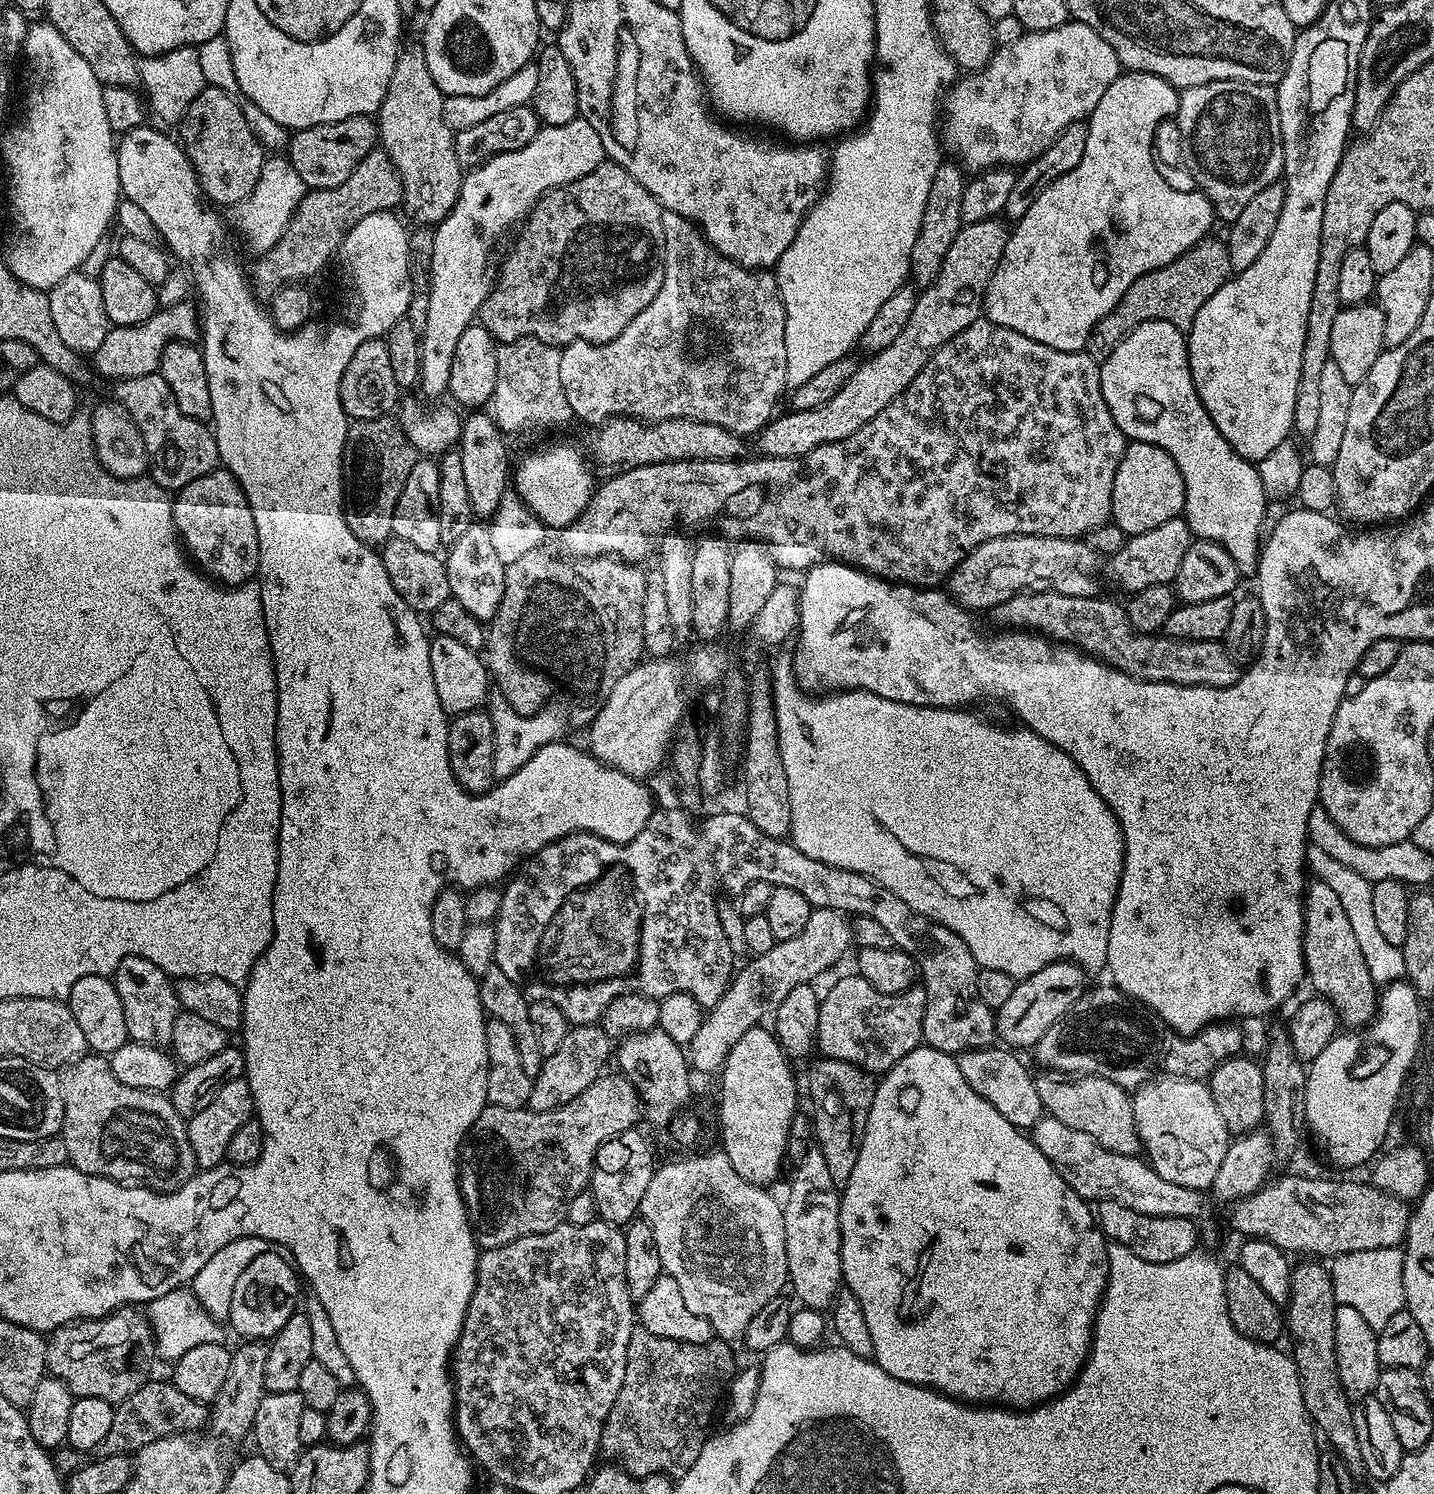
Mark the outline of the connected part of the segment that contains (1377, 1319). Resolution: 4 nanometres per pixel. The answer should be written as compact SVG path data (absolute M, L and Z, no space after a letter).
M1400 1248L1358 1250L1354 1254L1337 1256L1330 1264L1336 1299L1354 1306L1354 1310L1358 1310L1358 1314L1378 1330L1386 1326L1394 1314L1405 1311L1403 1269L1404 1253Z

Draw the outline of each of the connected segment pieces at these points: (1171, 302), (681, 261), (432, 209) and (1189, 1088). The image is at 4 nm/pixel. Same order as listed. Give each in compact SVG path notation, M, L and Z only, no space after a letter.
M1213 238L1198 241L1193 248L1174 258L1174 262L1158 270L1150 270L1133 282L1130 290L1122 294L1118 306L1114 306L1114 310L1094 326L1088 339L1088 356L1098 362L1110 358L1118 342L1122 342L1135 328L1148 324L1151 320L1165 320L1181 330L1191 328L1198 310L1202 310L1202 306L1210 302L1210 294L1217 292L1229 280L1231 272L1227 244Z
M665 212L662 218L662 230L664 231L664 277L662 290L658 290L654 302L650 302L650 306L646 306L646 310L642 310L642 314L638 314L638 318L634 318L634 322L630 322L630 326L626 326L626 330L622 330L622 334L618 334L618 338L610 342L591 344L585 340L579 340L573 344L563 345L560 361L562 362L562 390L566 390L566 402L570 402L570 410L577 421L585 420L593 426L599 426L617 416L626 416L645 422L690 419L712 423L714 426L724 427L726 431L748 438L751 432L752 435L759 433L760 429L773 419L777 411L775 410L776 403L779 402L784 388L789 387L786 374L786 310L782 306L778 282L771 271L742 268L734 261L721 256L705 240L703 231L692 221L682 218L682 214Z
M405 43L396 56L394 74L390 74L390 86L386 90L386 98L380 103L380 110L375 121L379 147L388 155L390 162L400 175L404 191L403 215L409 221L417 220L415 223L420 226L435 226L446 218L446 214L450 214L454 202L458 202L460 187L465 178L462 165L458 162L455 135L452 128L446 126L446 118L442 114L444 98L444 93L430 74L430 66L426 66L423 47L419 43Z
M1183 1076L1156 1079L1149 1079L1148 1083L1141 1084L1131 1093L1134 1122L1146 1159L1155 1172L1166 1178L1166 1182L1178 1182L1178 1186L1201 1190L1211 1189L1218 1166L1222 1166L1222 1158L1226 1158L1230 1133L1226 1122L1222 1122L1222 1114L1218 1114L1218 1106L1214 1106L1208 1085L1202 1080L1186 1080Z

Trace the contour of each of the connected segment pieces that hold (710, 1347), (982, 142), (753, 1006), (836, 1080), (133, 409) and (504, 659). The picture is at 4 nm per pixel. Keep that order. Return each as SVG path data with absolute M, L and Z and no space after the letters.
M640 1328L638 1334L633 1335L632 1341L630 1342L630 1346L628 1347L628 1353L626 1354L626 1378L622 1378L622 1390L618 1390L618 1398L614 1402L614 1406L610 1410L610 1414L606 1418L606 1422L604 1423L604 1429L602 1430L602 1438L600 1439L600 1450L601 1453L606 1457L609 1456L609 1461L615 1462L619 1467L623 1468L624 1471L628 1472L632 1476L667 1476L669 1478L679 1478L682 1474L686 1474L686 1470L690 1470L690 1466L694 1466L695 1460L698 1458L698 1454L702 1454L702 1446L708 1440L710 1435L710 1429L708 1427L712 1424L712 1415L716 1412L716 1403L718 1405L721 1403L722 1397L725 1395L726 1389L729 1384L733 1380L733 1376L738 1371L738 1363L736 1364L736 1356L732 1353L733 1345L729 1343L729 1341L721 1340L719 1338L713 1338L711 1340L707 1340L705 1344L691 1344L690 1342L678 1342L674 1338L658 1338L658 1334L650 1334L650 1330L646 1330L645 1328Z
M1069 22L1054 30L1025 32L1018 42L999 46L990 62L977 72L961 75L942 100L942 144L953 152L955 159L969 173L979 174L990 168L1023 166L1042 154L1070 126L1079 120L1087 121L1094 106L1106 94L1110 82L1118 78L1122 65L1114 46L1090 26Z
M815 908L806 922L805 929L794 938L777 941L777 944L766 951L766 953L755 956L741 971L733 975L722 998L712 1009L707 1011L702 1026L688 1045L688 1057L691 1067L700 1072L717 1073L724 1065L734 1043L738 1042L746 1034L747 1030L757 1027L766 1014L775 1013L776 1006L780 1005L782 999L786 998L794 987L815 981L815 977L834 965L846 952L849 946L853 945L851 921L841 912L832 908Z
M829 1056L813 1059L812 1062L812 1069L808 1072L808 1096L812 1099L810 1119L814 1144L826 1158L826 1167L834 1182L844 1186L854 1170L854 1162L858 1162L858 1150L862 1146L866 1122L870 1120L870 1106L874 1106L877 1096L878 1080L873 1073Z
M159 372L146 374L142 378L130 378L129 380L115 381L115 399L124 405L130 418L134 418L134 426L142 434L142 442L146 446L148 455L147 475L158 486L169 490L179 490L185 488L194 478L202 478L202 474L210 474L217 471L220 464L220 455L216 445L216 433L203 420L195 420L182 410L178 410L178 402L174 402L174 394L170 394L170 386L166 386L166 378L162 378Z
M543 547L530 550L504 569L506 590L502 602L498 602L498 614L494 614L486 628L490 680L495 691L524 716L541 711L547 705L544 703L552 696L552 683L556 683L568 699L567 719L588 726L618 680L645 655L642 606L649 581L644 580L644 572L640 569L643 567L615 556L565 558L544 551Z

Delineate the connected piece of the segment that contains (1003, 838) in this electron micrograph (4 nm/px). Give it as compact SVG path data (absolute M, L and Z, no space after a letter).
M780 656L773 662L770 679L772 682L772 697L776 703L776 729L778 730L778 738L780 739L780 751L783 752L782 766L786 766L786 778L792 791L792 830L790 840L791 843L797 846L802 845L803 852L810 858L814 858L818 862L824 862L826 866L830 866L831 868L841 868L854 874L860 874L866 878L870 878L876 884L882 885L886 890L890 890L890 894L896 894L898 898L902 898L902 902L906 902L906 906L910 906L910 910L914 910L918 914L922 914L926 918L938 922L946 930L952 930L954 934L958 934L958 938L962 938L962 942L966 942L966 946L970 946L970 954L974 954L976 963L980 968L1002 970L1002 974L1010 974L1018 982L1025 980L1030 974L1038 974L1038 970L1044 968L1044 956L1048 956L1048 942L1052 942L1052 934L1050 932L1060 930L1056 922L1070 922L1070 920L1110 920L1110 918L1092 918L1092 912L1076 912L1078 902L1080 902L1080 894L1082 894L1082 890L1078 890L1078 886L1080 886L1080 860L1082 860L1082 856L1088 850L1088 830L1086 830L1084 820L1082 820L1082 816L1078 812L1086 804L1102 802L1102 798L1090 786L1090 782L1083 770L1060 748L1050 742L1046 742L1041 736L1034 734L1028 728L1021 727L1019 729L1020 732L1011 732L1008 728L999 728L996 724L987 724L984 720L977 720L976 717L971 716L971 711L968 710L957 710L954 708L912 709L909 704L890 702L873 692L861 692L859 690L841 690L835 694L820 694L817 696L806 694L805 689L800 687L796 679L794 664L789 657L787 660L786 657Z

